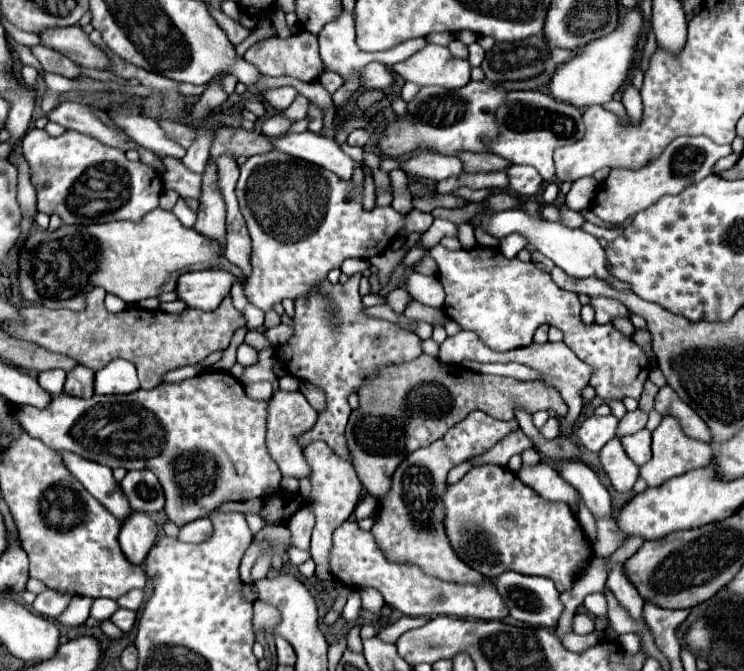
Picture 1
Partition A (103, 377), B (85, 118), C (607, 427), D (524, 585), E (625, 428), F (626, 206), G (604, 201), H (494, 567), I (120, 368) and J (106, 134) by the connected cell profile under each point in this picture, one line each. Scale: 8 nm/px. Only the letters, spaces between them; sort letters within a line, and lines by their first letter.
A I
B J
C
D
E
F G
H

